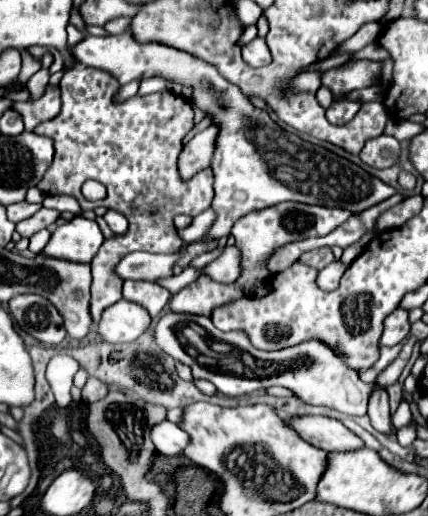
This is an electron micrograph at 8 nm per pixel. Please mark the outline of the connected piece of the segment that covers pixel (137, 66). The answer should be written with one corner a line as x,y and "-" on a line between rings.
123,33
113,37
89,35
71,47
71,55
77,63
109,71
121,85
133,79
161,75
181,85
195,87
193,101
213,117
213,123
219,123
221,127
211,161
211,169
215,173
215,197
211,203
215,221
199,239
201,243
227,237
233,223
243,215
279,205
283,201
339,207
349,209
351,213
359,213
397,193
391,185
369,175
359,165
319,145
311,145
293,133
289,133
287,141
287,131
281,129
265,109
253,107
241,89
237,89
237,85
225,81
213,65
191,57
189,53
159,43
139,45
131,33

